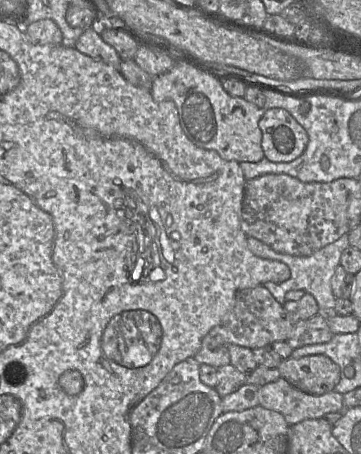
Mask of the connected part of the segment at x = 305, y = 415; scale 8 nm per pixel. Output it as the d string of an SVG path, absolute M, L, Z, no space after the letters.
M282 377L260 387L259 405L281 413L290 425L306 419L322 418L328 413L344 412L343 394L331 391L311 395Z

